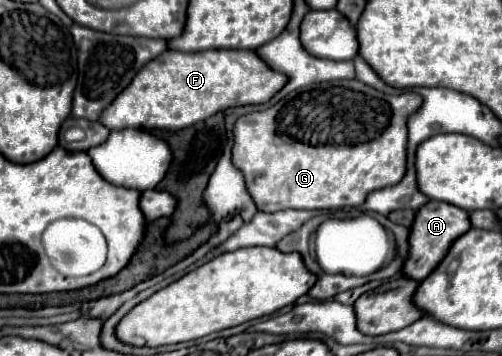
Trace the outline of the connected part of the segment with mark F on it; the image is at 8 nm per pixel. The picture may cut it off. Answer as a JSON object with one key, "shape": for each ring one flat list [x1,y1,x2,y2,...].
{"shape":[[166,50,164,54,160,54,160,58,148,62,144,70,140,70,140,74,136,74,130,86,122,90,122,94,112,102,112,106,108,106,108,110,104,110,100,122,110,130,122,130,128,126,144,130,152,128,182,130,232,106,268,102,276,92,280,92,286,86,286,82,288,76,272,70,254,50,204,50,204,52]]}

